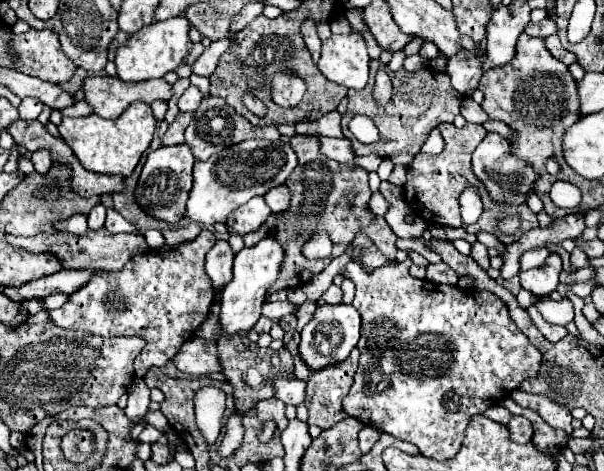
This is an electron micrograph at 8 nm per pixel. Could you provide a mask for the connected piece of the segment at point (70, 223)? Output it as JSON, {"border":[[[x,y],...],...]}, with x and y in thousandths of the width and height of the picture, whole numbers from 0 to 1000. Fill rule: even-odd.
{"border":[[[121,456],[104,478],[98,473],[98,486],[121,495],[121,499],[141,499],[144,495],[144,461],[141,456]]]}

